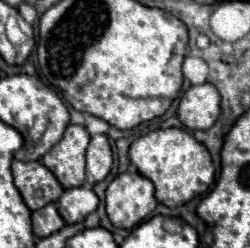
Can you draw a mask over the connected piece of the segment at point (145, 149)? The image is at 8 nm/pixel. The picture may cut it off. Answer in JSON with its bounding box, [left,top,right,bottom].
[130,129,214,207]

